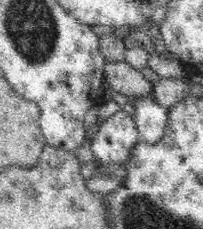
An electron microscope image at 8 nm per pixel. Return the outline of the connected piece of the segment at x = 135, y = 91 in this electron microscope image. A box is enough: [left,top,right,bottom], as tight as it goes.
[104,61,153,100]

